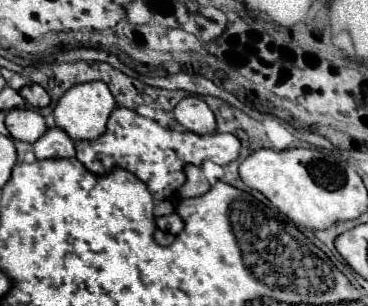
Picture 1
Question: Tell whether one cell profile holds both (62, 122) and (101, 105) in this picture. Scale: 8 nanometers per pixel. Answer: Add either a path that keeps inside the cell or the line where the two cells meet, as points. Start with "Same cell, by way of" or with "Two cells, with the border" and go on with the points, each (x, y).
Same cell, by way of (73, 114), (90, 112)

